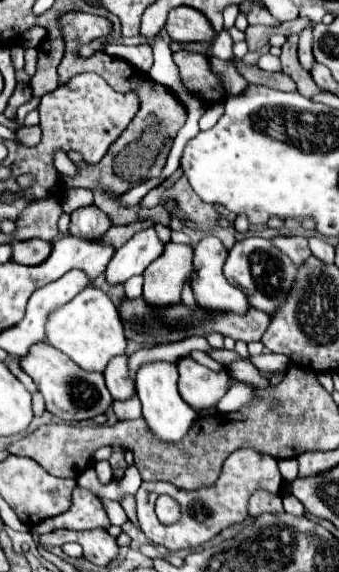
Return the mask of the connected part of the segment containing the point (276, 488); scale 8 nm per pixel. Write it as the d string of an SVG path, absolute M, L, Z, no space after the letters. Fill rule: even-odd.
M238 449L226 459L226 463L222 467L222 475L216 481L216 485L212 485L212 487L204 487L204 489L196 489L196 491L184 491L184 489L178 489L166 481L142 483L138 493L136 493L138 521L140 521L144 535L150 541L164 545L168 549L192 549L192 547L198 547L198 545L214 539L222 529L236 525L236 523L242 523L248 517L248 499L252 497L252 493L256 489L264 489L272 495L280 495L282 485L284 485L284 479L278 471L278 461L274 457L260 455L252 449ZM164 493L178 499L178 503L182 507L182 517L174 525L160 523L156 513L154 513L154 503Z

